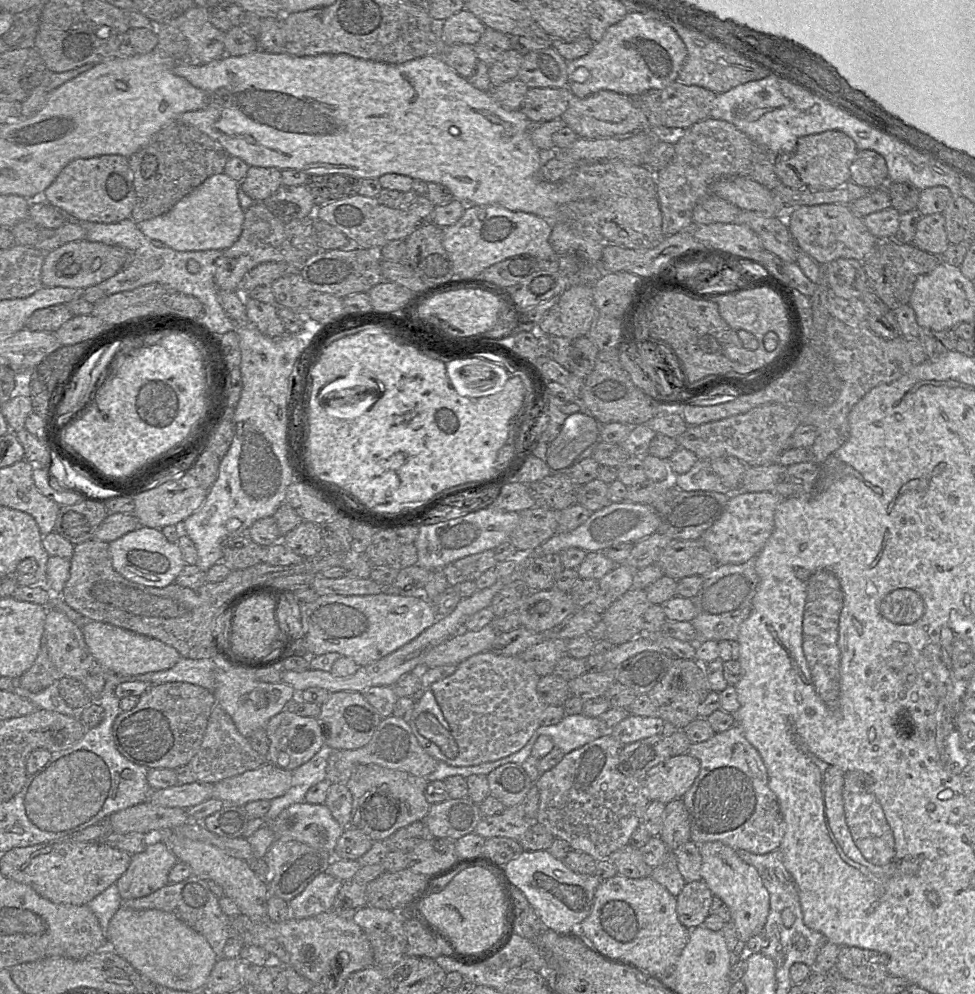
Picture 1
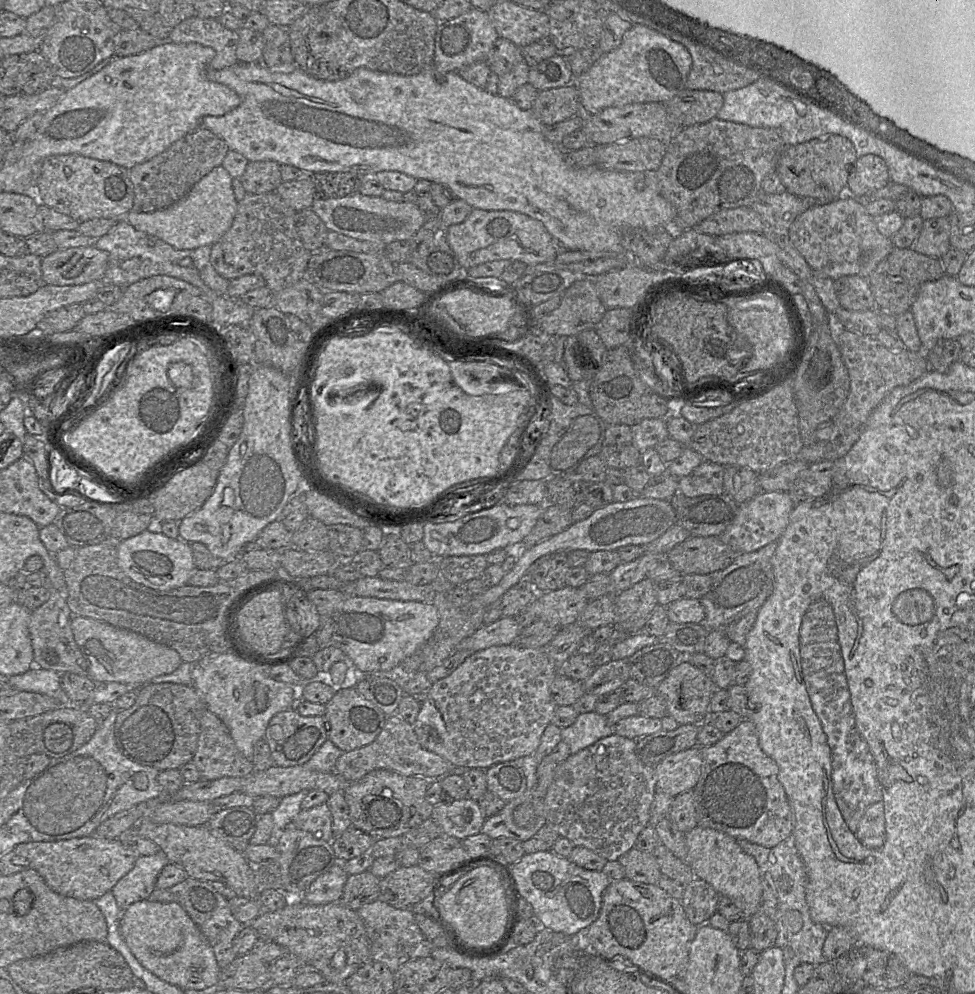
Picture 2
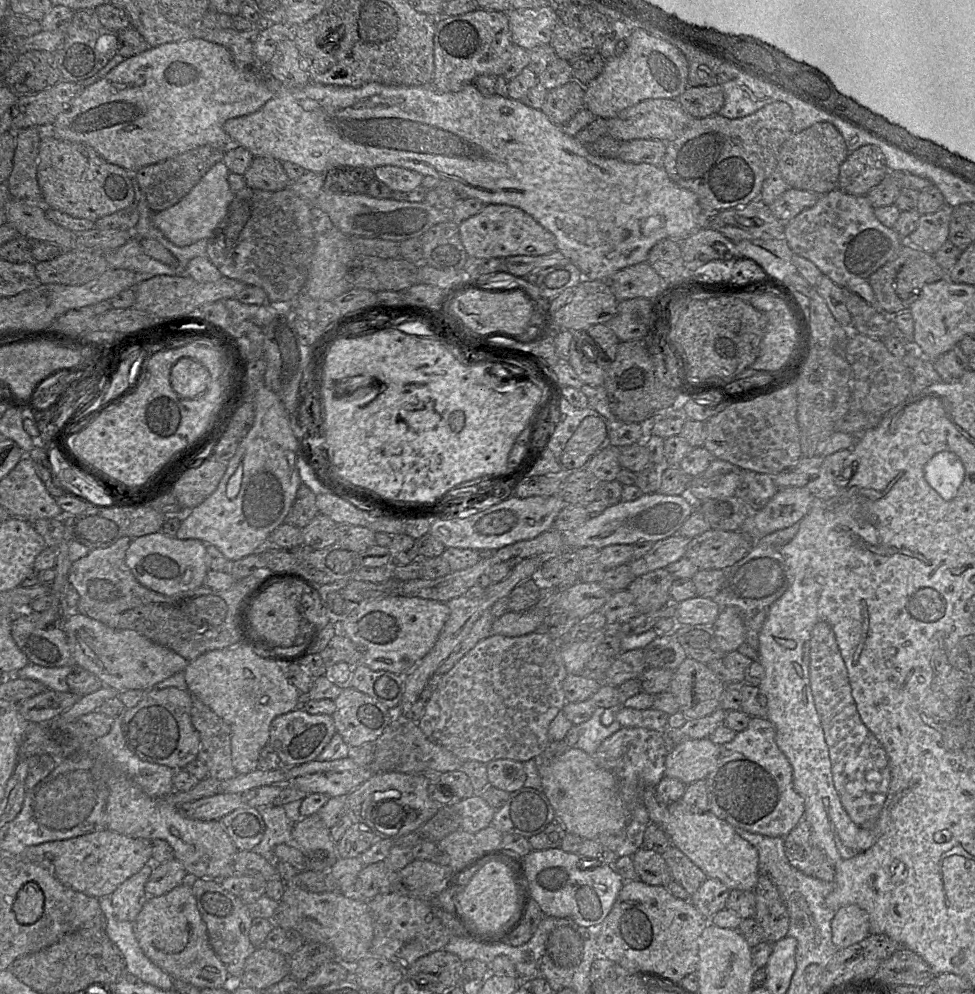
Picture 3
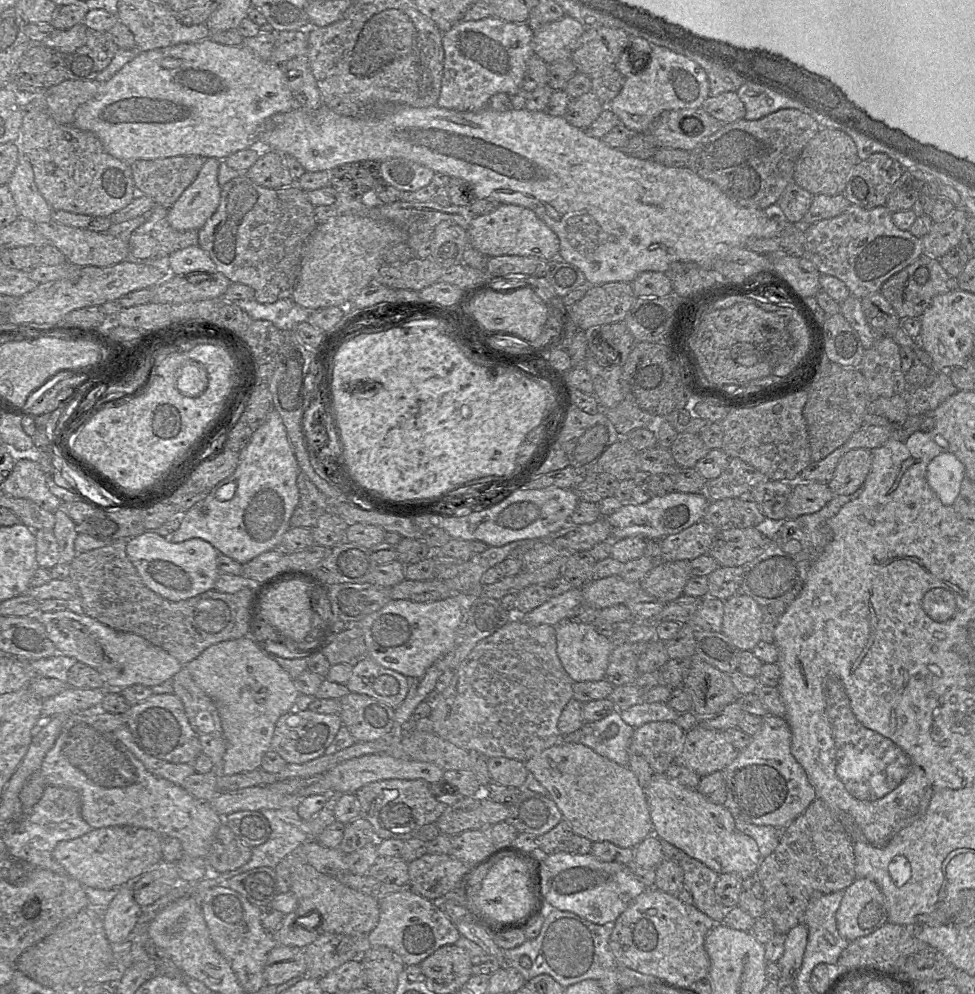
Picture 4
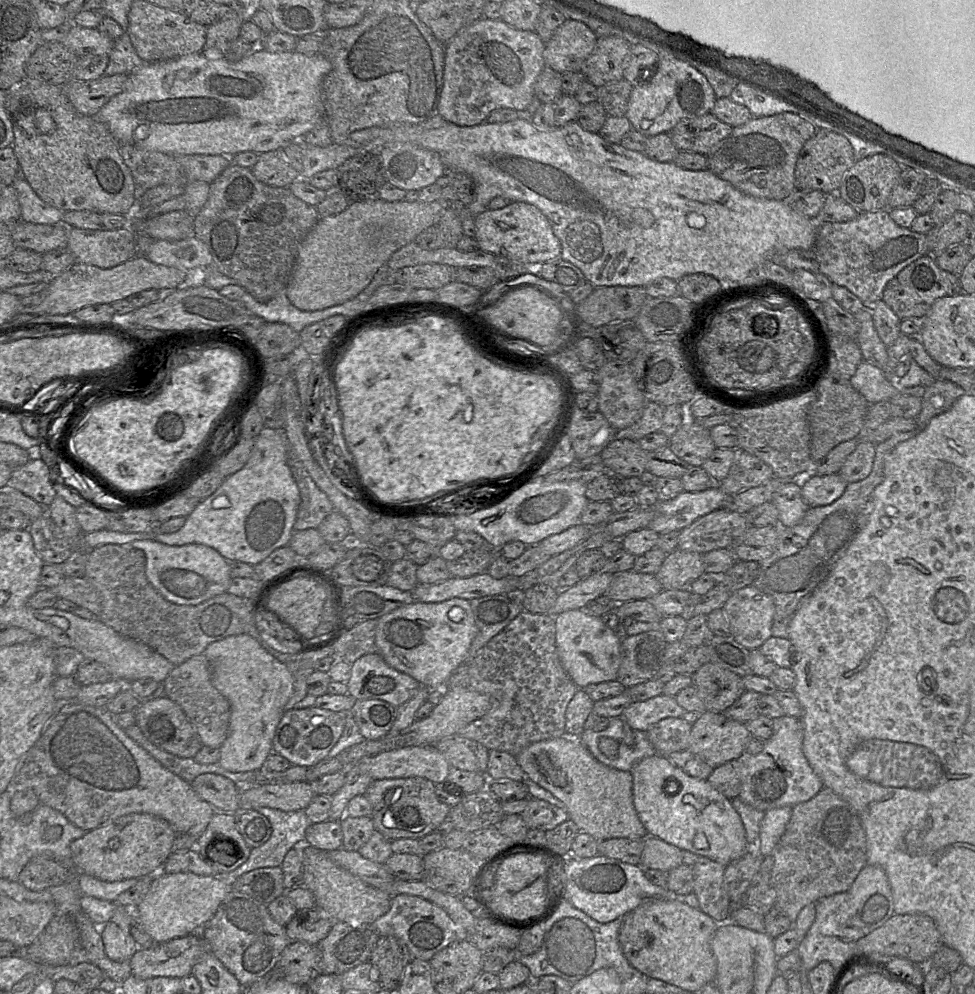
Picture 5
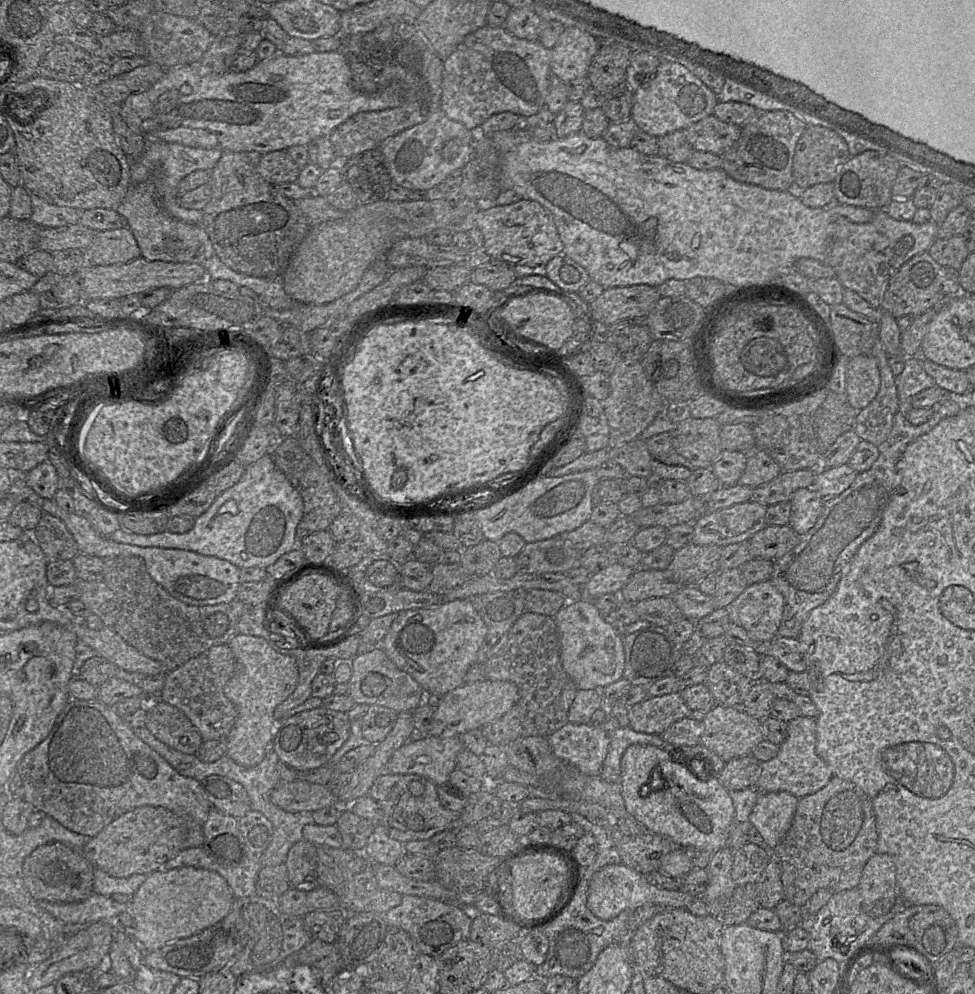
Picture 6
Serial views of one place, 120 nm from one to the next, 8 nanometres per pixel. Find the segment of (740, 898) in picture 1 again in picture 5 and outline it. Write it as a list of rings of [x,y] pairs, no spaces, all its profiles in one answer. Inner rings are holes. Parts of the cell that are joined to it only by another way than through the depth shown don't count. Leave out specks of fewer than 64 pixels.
[[[659,754],[642,759],[630,772],[633,777],[633,804],[647,835],[725,867],[751,850],[732,802],[707,780],[689,776],[683,769],[672,765],[667,756]]]

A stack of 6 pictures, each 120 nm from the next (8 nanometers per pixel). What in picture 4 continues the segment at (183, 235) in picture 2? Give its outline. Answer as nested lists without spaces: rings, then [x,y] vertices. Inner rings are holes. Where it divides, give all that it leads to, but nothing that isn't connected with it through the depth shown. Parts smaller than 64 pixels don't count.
[[[207,158],[196,179],[168,209],[167,220],[178,231],[199,230],[219,206],[221,186],[218,168],[221,160]]]

